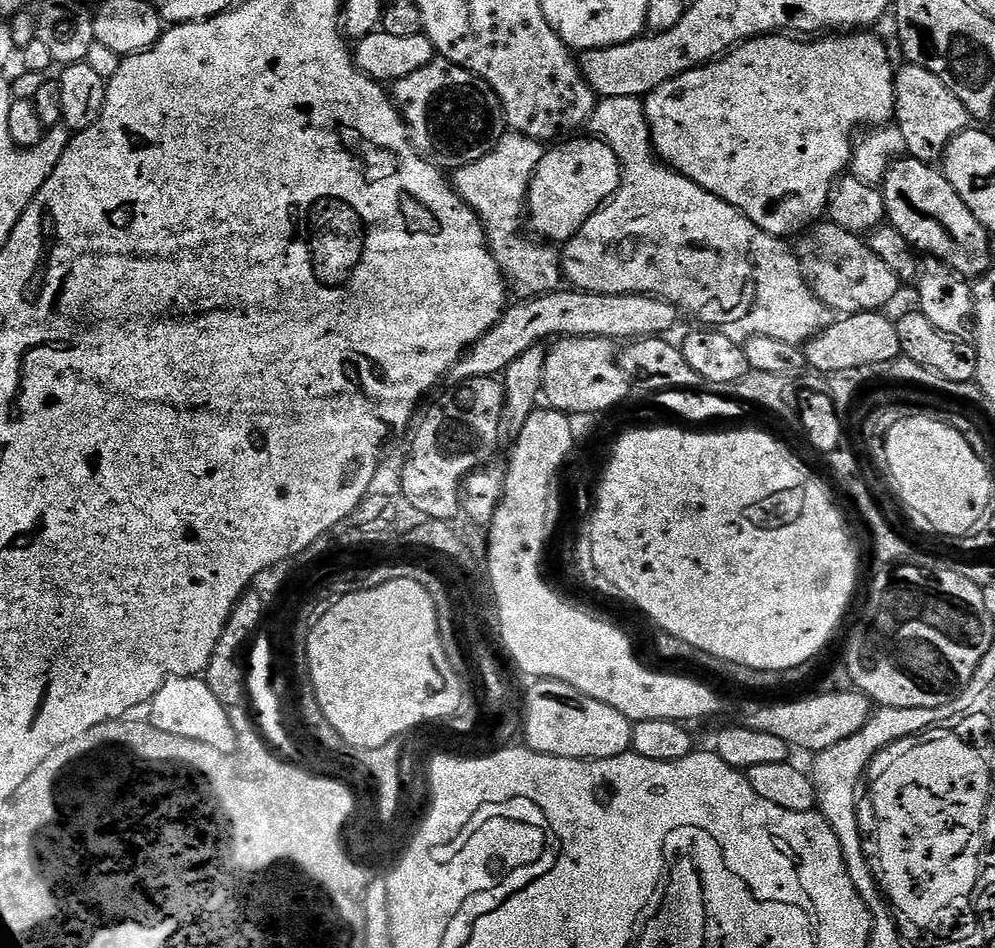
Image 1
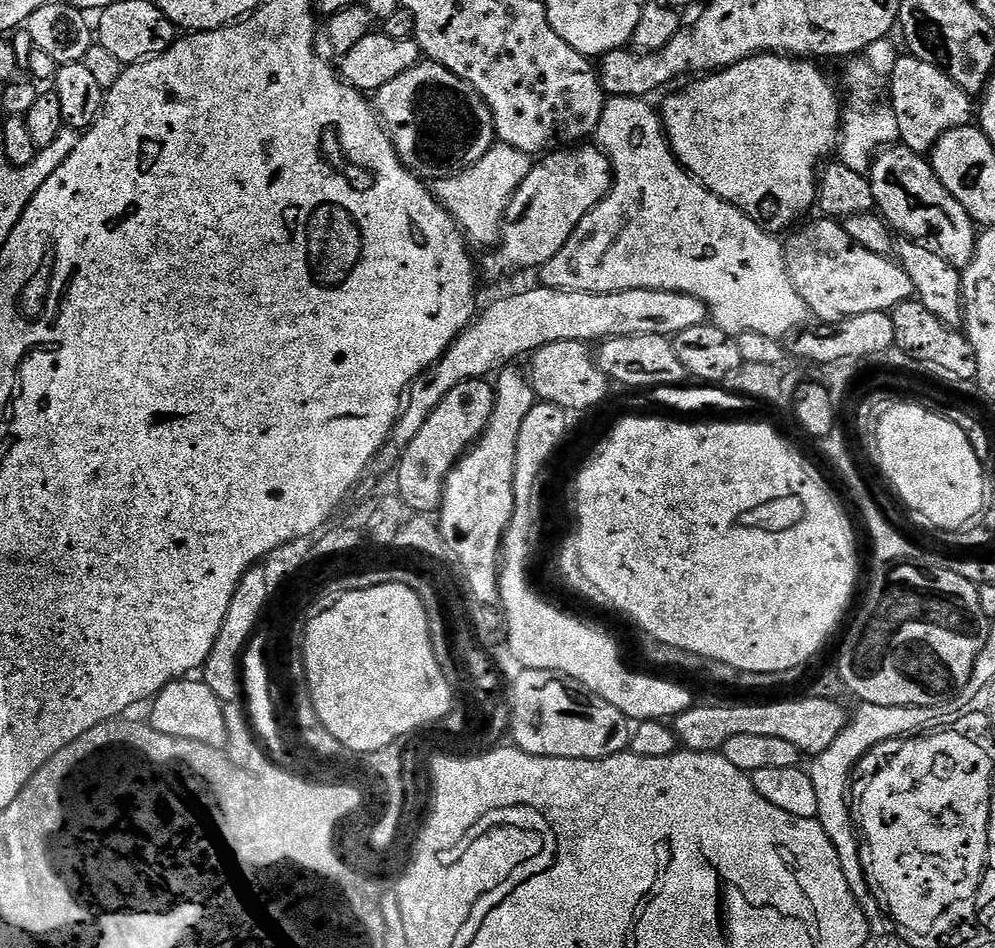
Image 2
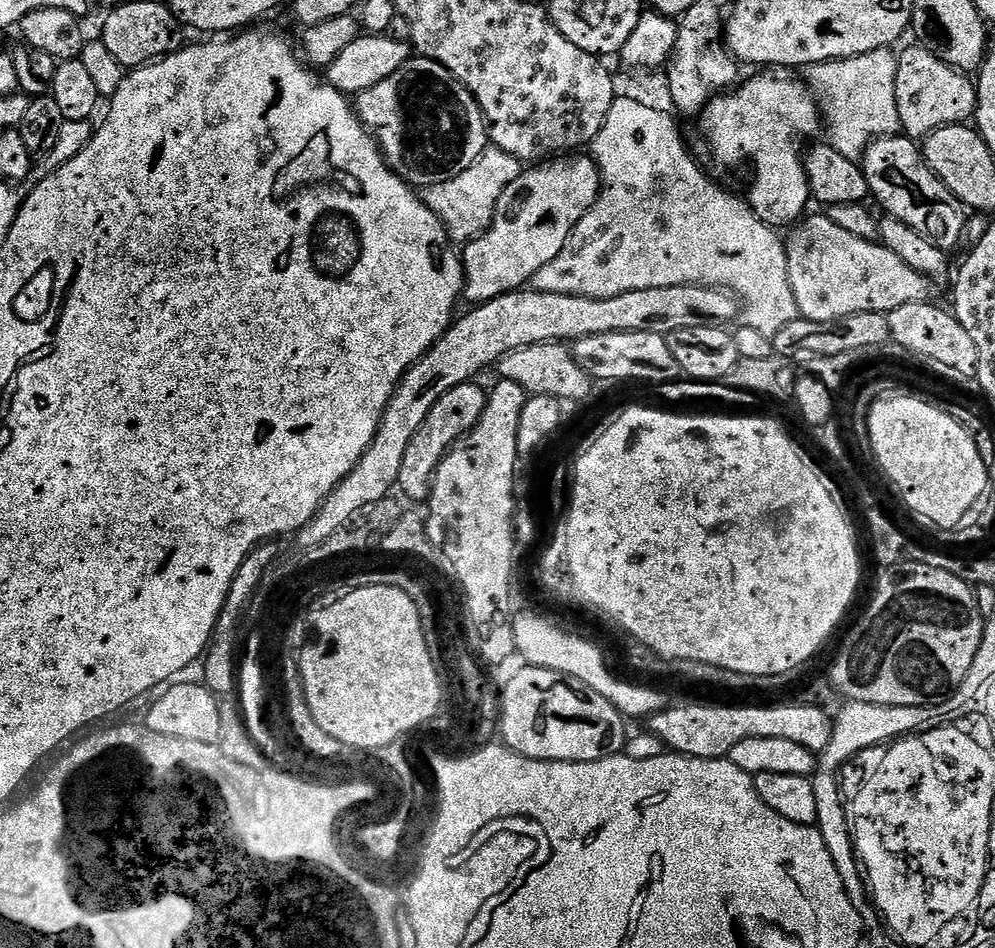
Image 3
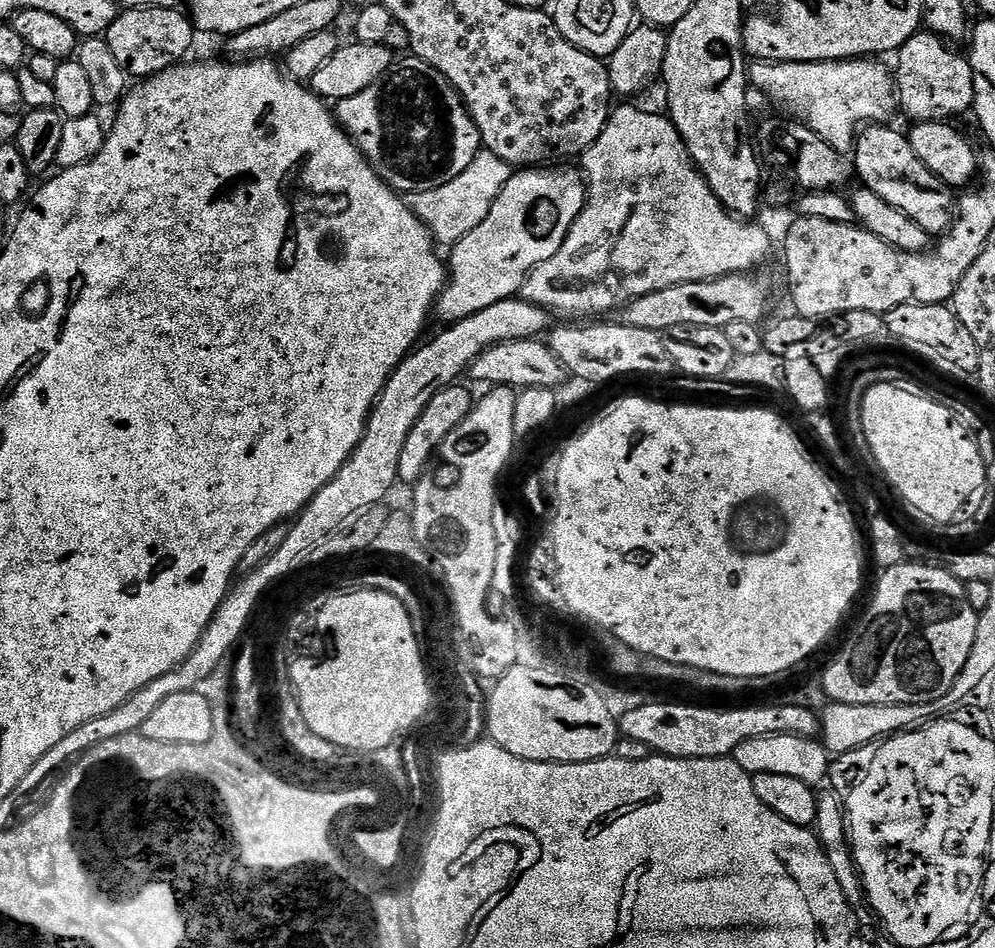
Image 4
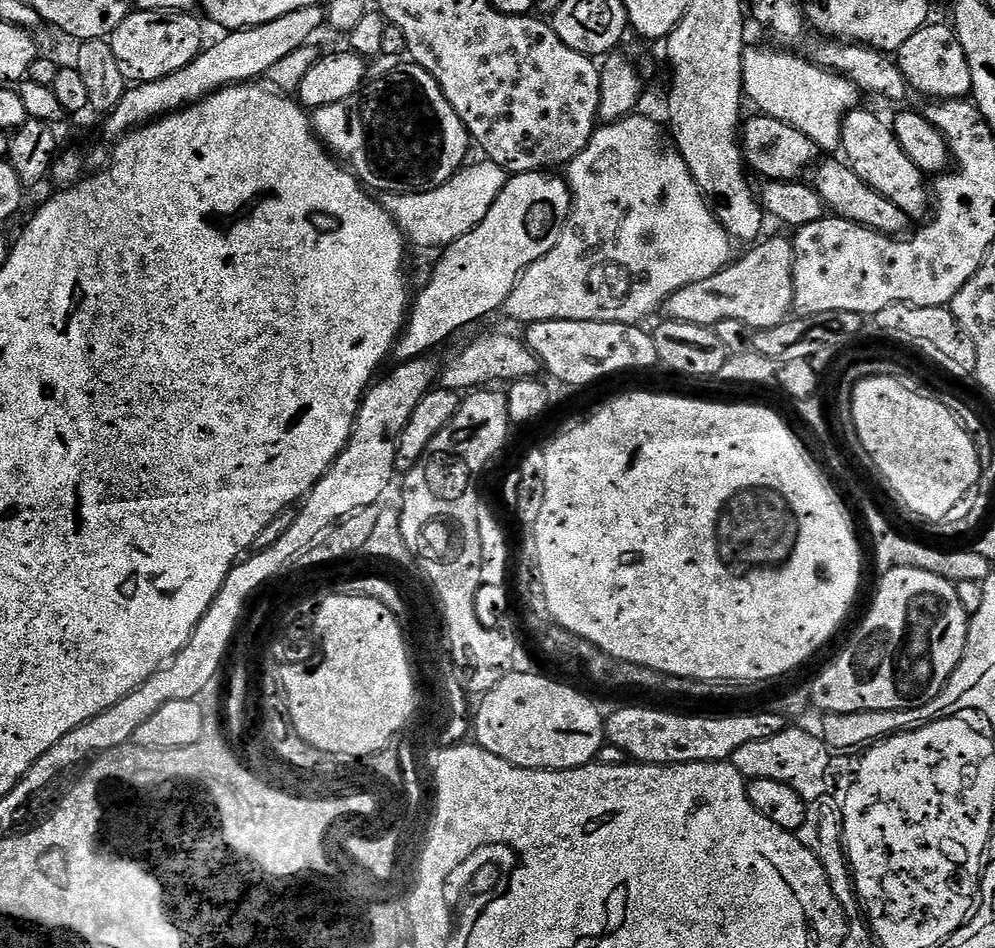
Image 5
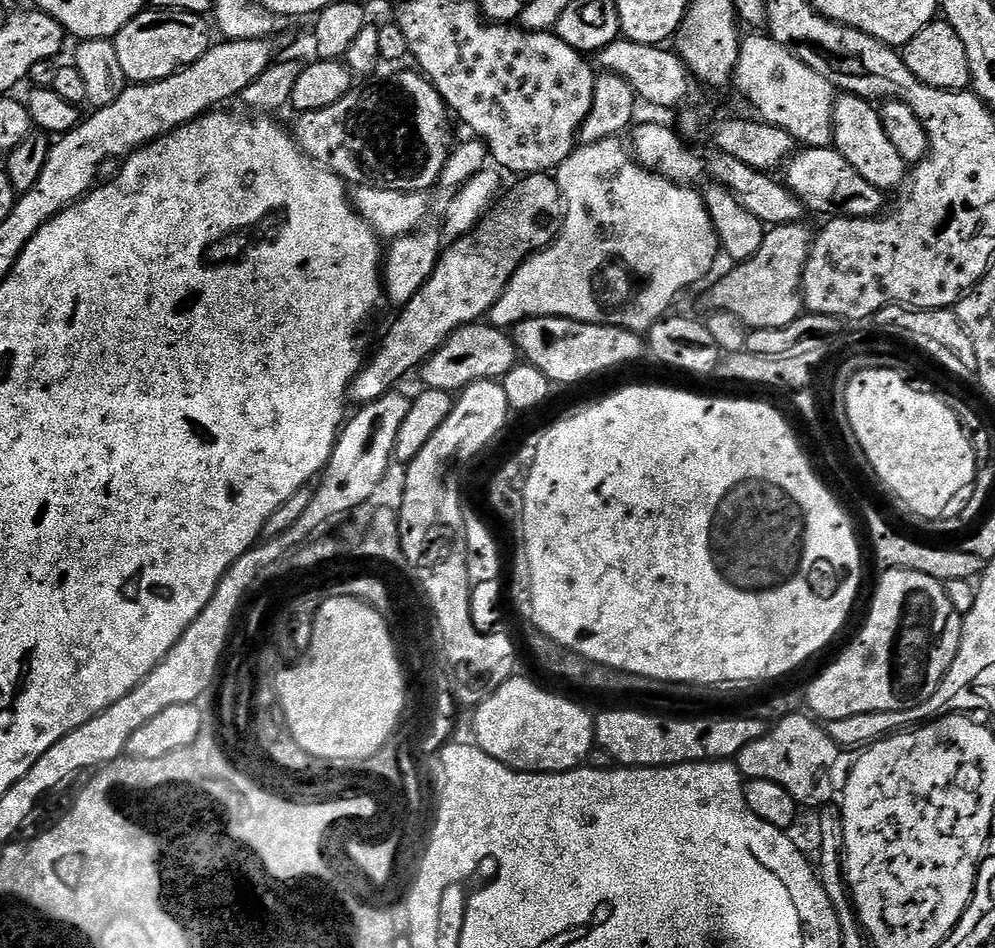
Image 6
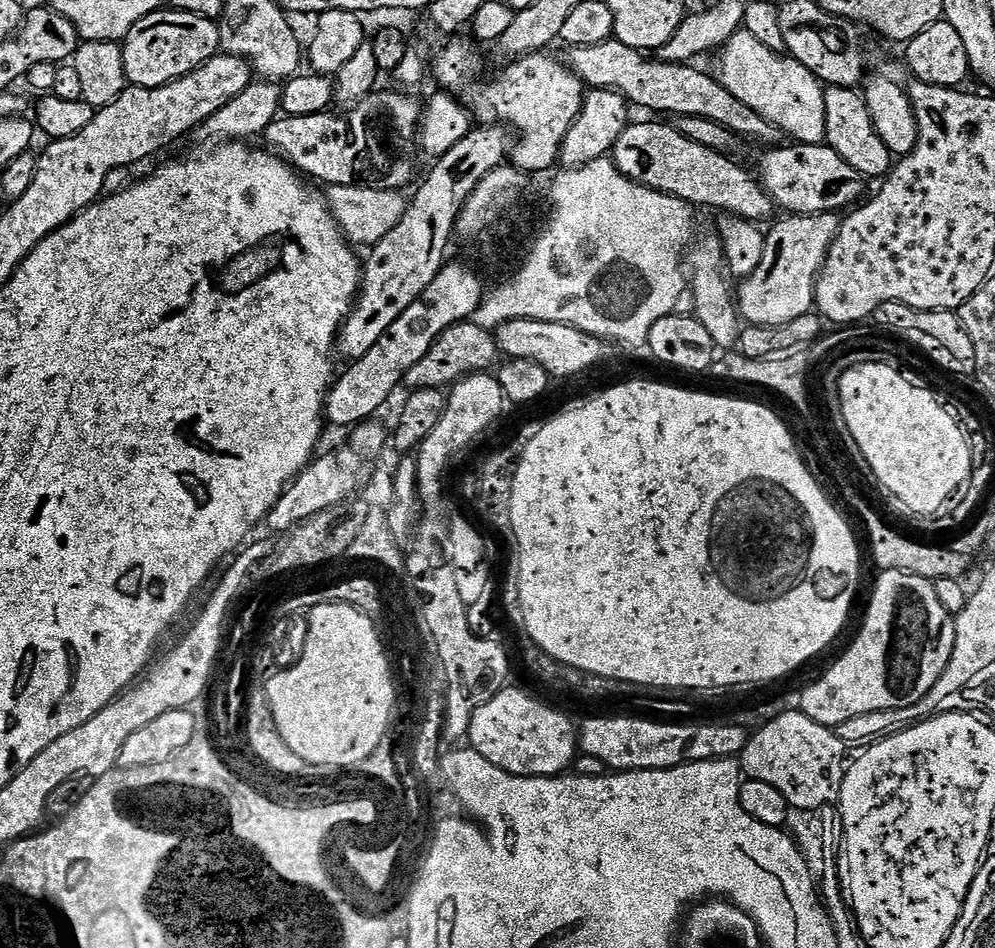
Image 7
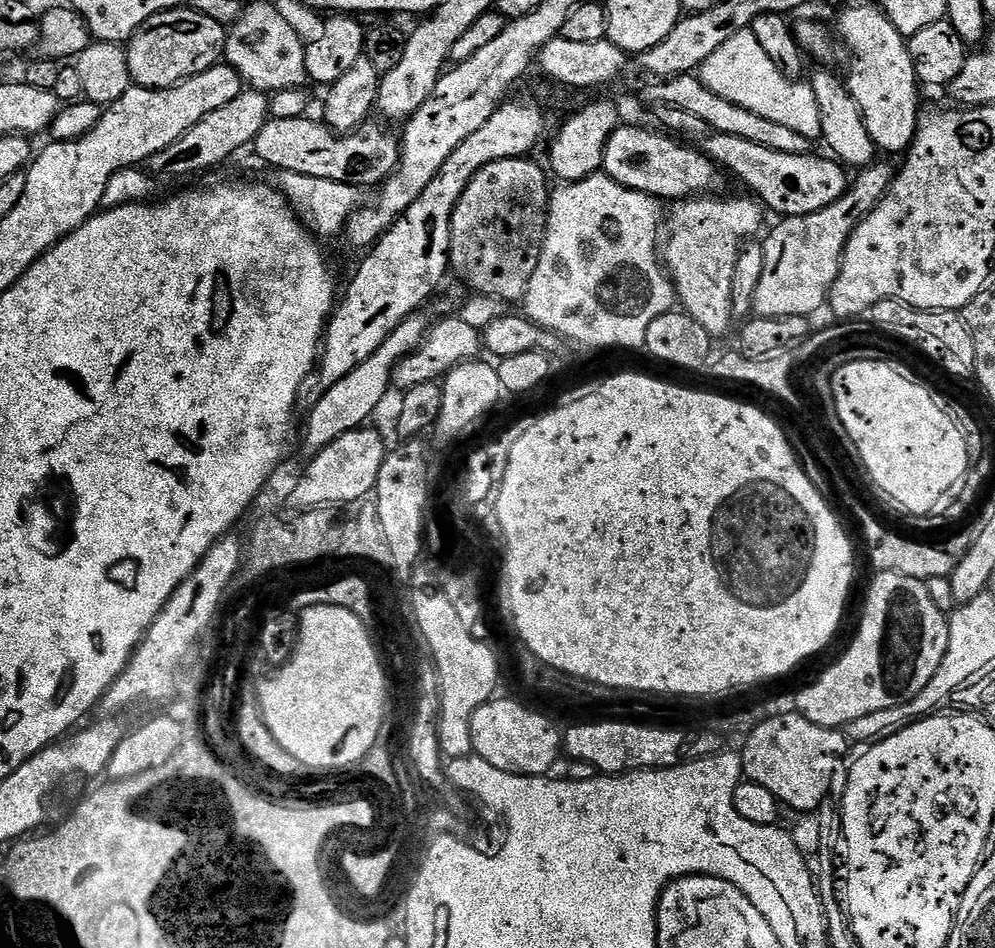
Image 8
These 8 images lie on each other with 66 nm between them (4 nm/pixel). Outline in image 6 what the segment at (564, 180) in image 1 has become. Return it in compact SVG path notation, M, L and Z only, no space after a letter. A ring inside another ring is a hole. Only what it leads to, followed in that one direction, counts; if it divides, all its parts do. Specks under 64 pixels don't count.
M541 174L539 176L525 176L523 179L519 181L520 185L517 188L512 188L503 193L499 197L498 203L485 215L484 219L480 221L479 224L476 225L475 228L472 229L471 232L468 233L467 236L462 236L451 241L452 244L443 249L440 254L440 260L434 266L434 270L430 274L430 278L424 285L422 286L422 290L418 290L418 294L414 294L414 298L410 303L403 305L399 309L400 312L396 316L396 321L393 322L392 325L388 328L388 333L384 336L384 345L381 346L380 349L377 350L376 353L371 353L370 359L365 363L364 367L361 368L359 374L354 378L354 382L352 383L350 389L350 400L353 405L363 406L365 404L369 404L370 402L374 402L378 398L382 398L386 395L387 392L393 391L397 387L396 384L400 379L403 378L407 372L415 373L417 369L419 369L420 365L424 363L428 357L433 356L441 346L444 345L445 340L448 339L448 336L452 332L456 332L462 326L466 326L467 324L474 324L480 321L483 321L485 317L491 313L492 308L496 305L497 302L504 295L505 288L508 287L509 280L512 279L512 275L514 275L517 270L519 270L520 265L524 263L525 260L528 259L529 256L535 254L535 252L540 252L544 248L547 248L549 244L552 243L553 240L556 239L556 235L560 233L560 228L564 224L564 195L561 194L559 186L556 184L555 179L551 175Z

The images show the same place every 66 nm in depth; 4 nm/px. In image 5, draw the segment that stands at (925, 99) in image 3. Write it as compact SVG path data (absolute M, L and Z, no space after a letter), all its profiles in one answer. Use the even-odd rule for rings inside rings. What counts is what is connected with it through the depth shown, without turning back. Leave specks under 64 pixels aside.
M929 22L914 34L910 34L910 38L902 42L898 63L909 89L913 93L921 92L922 95L929 96L929 101L963 100L972 91L970 66L966 62L962 42L958 42L956 29L951 23Z

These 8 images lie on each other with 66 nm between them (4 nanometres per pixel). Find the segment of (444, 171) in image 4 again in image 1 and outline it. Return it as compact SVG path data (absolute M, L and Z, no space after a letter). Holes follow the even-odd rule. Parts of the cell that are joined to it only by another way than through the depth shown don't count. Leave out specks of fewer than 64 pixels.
M443 58L434 59L422 70L414 70L414 74L395 81L394 103L411 135L424 143L419 145L420 155L441 170L478 162L506 134L504 107L498 93L470 70Z

